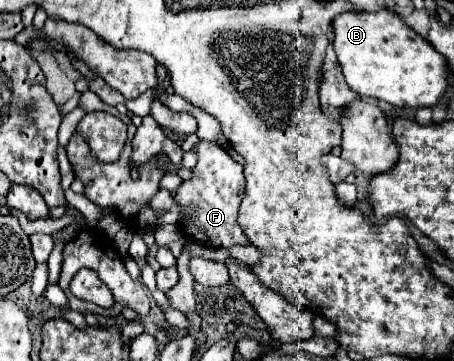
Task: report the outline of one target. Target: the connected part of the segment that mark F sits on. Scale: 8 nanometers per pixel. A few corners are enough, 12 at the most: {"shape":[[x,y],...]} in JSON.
{"shape":[[199,140],[193,176],[173,200],[177,226],[215,248],[247,246],[237,224],[243,166]]}

